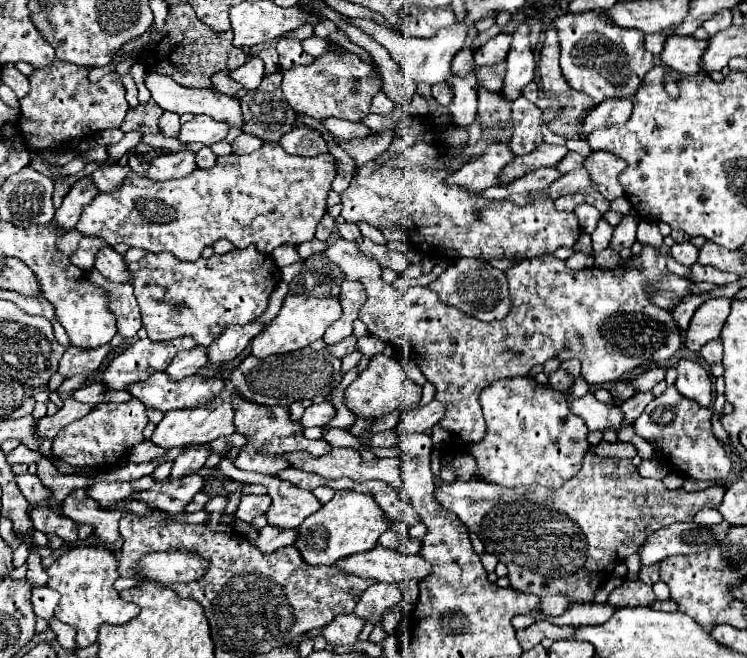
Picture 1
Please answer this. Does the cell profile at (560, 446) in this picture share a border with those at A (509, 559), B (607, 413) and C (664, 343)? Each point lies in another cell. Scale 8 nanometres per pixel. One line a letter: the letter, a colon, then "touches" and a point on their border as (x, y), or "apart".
A: touches (538, 484)
B: touches (578, 415)
C: touches (484, 419)

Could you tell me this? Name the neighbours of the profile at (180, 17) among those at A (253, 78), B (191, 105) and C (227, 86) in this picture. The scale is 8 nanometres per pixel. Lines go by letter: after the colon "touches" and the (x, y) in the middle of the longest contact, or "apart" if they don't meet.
A: touches (239, 65)
B: touches (177, 81)
C: touches (213, 76)

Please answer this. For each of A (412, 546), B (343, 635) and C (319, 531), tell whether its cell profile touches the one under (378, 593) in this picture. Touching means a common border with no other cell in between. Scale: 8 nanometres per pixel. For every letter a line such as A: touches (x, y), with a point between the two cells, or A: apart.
A: apart
B: touches (359, 617)
C: apart

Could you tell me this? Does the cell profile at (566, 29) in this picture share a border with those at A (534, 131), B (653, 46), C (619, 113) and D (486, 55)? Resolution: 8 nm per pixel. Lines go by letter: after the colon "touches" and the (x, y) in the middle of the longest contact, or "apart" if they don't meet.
A: apart
B: touches (646, 48)
C: touches (614, 98)
D: apart

